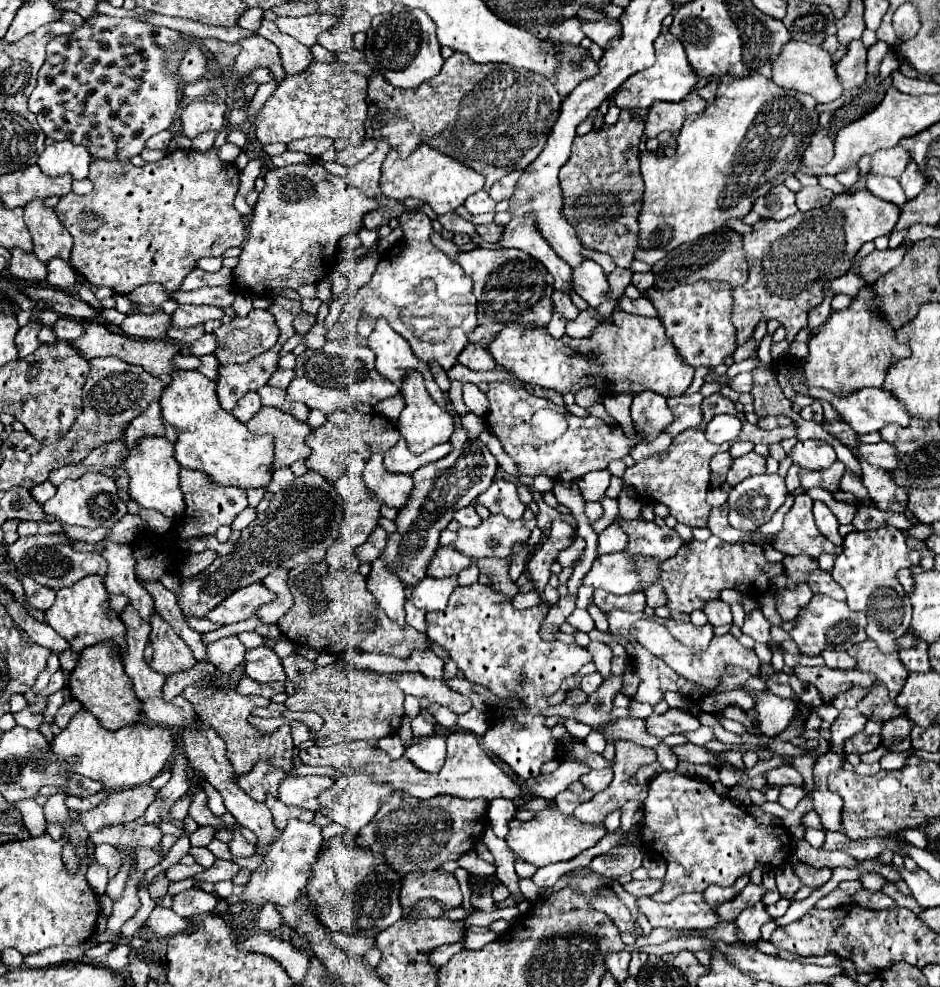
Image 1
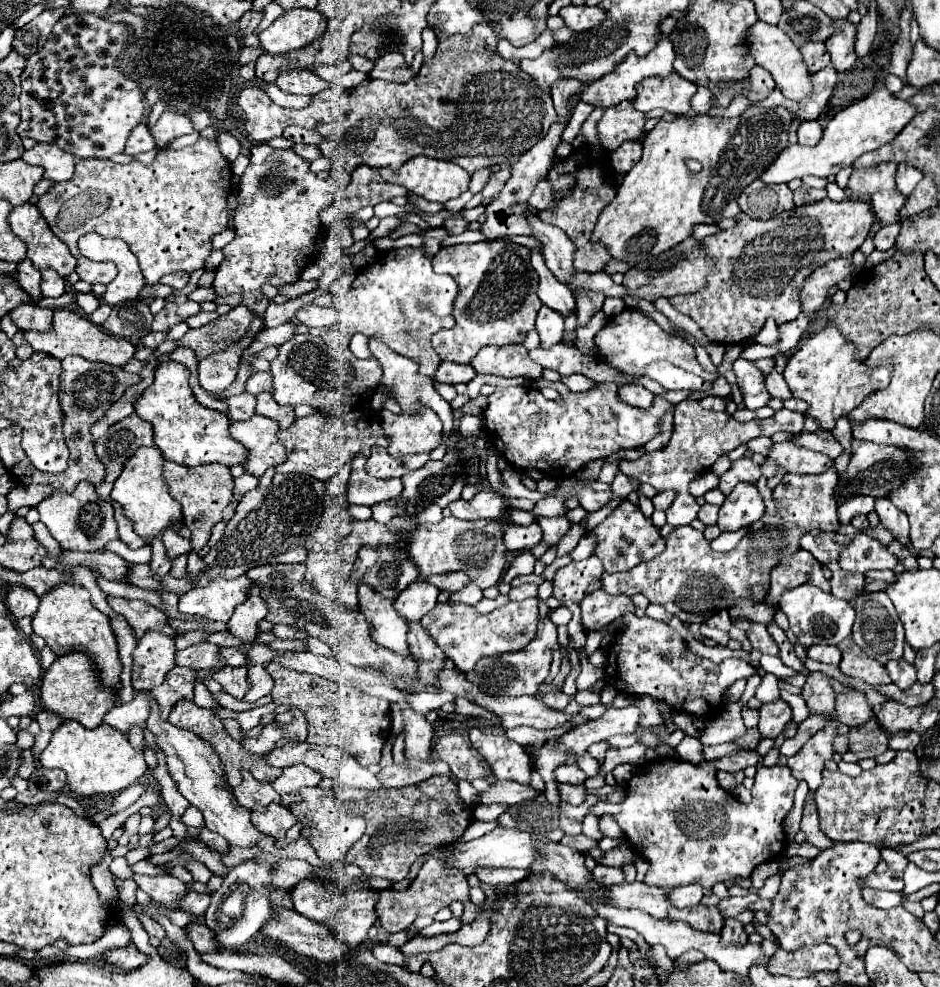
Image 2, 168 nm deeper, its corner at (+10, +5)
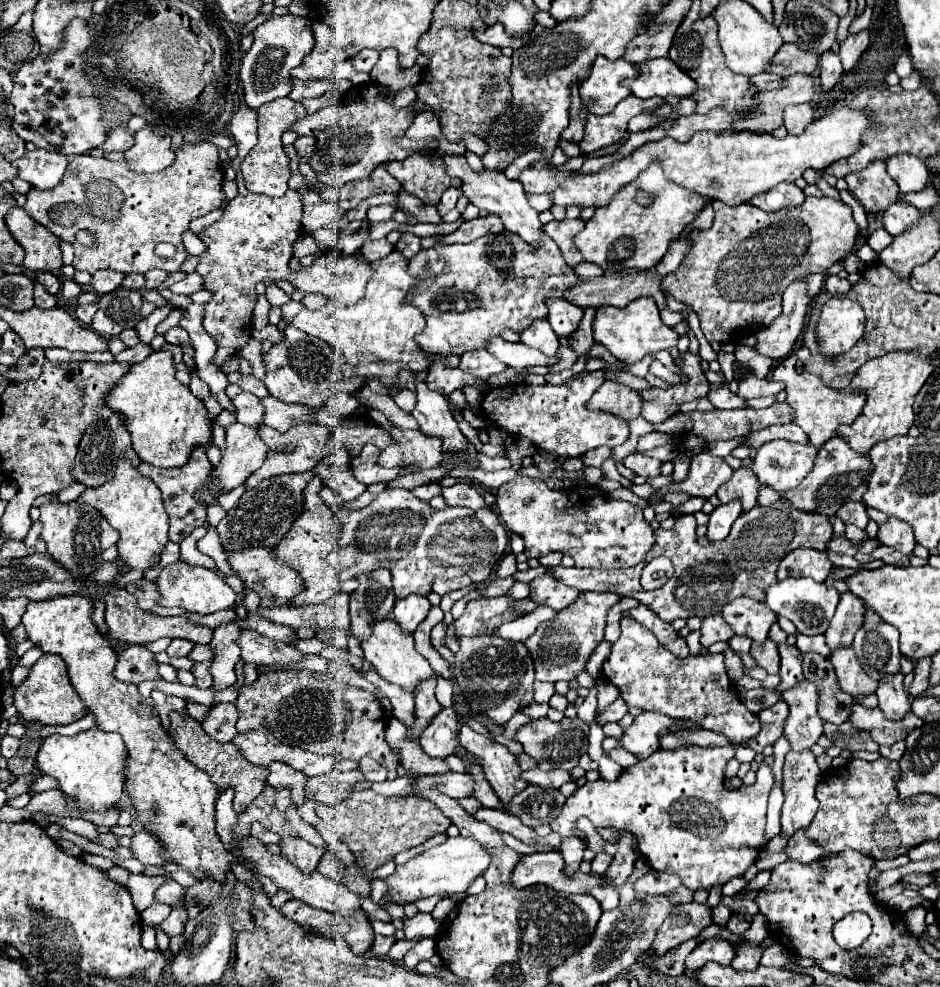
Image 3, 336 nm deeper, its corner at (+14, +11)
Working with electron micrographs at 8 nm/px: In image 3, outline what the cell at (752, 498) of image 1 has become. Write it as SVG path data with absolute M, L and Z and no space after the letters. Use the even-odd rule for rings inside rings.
M732 501L732 503L726 503L726 505L720 505L712 511L710 515L710 523L708 523L708 541L724 541L730 533L730 527L732 523L740 517L742 513L742 505L740 501Z

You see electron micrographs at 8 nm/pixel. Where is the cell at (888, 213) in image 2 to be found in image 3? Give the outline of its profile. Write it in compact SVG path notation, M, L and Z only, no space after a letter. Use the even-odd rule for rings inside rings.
M896 201L884 211L884 229L892 235L898 237L902 235L910 225L916 225L920 221L920 211L904 201Z

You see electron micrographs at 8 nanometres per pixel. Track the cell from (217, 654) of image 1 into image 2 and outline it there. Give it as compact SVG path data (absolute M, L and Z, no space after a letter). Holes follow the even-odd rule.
M208 641L178 651L176 665L206 669L206 671L220 671L224 667L220 661L220 647Z

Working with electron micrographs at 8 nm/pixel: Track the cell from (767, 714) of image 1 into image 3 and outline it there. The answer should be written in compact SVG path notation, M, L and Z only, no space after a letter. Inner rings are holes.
M778 701L768 709L762 709L758 713L762 729L760 733L748 741L748 747L752 747L756 753L762 753L762 749L766 745L774 745L780 737L782 737L782 729L784 729L784 721L788 717L788 705L786 701Z

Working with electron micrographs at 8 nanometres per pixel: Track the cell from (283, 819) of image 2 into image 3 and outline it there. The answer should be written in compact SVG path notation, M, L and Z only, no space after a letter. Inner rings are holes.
M252 823L250 825L250 837L258 839L264 845L268 845L268 843L280 843L280 837L274 835L274 833L270 833L262 823Z

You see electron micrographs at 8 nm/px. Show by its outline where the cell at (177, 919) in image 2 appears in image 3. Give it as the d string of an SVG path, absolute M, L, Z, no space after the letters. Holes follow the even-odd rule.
M153 904L140 913L141 922L145 925L159 925L170 914L171 907L164 904Z

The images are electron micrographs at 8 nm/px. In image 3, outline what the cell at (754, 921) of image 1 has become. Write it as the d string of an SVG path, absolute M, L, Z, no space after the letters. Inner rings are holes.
M718 939L718 941L704 941L704 943L700 943L700 945L686 957L684 967L686 967L688 971L698 971L700 967L704 967L704 965L710 963L710 961L728 967L732 959L734 959L734 947L732 947L732 943L722 941L722 939Z

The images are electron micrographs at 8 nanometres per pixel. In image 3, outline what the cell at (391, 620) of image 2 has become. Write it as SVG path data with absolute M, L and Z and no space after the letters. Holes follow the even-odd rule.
M394 619L390 621L380 621L378 625L374 625L374 633L372 633L374 639L366 641L364 643L364 653L366 653L366 659L374 665L374 669L378 671L378 675L390 683L396 683L400 687L404 687L406 691L410 693L416 693L418 685L424 681L424 679L432 679L434 677L434 671L430 667L430 663L414 649L414 639L412 639L412 653L408 651L408 647L404 647L400 641L394 641L394 639L384 639L384 637L402 637L402 631L398 629L398 625L394 625Z

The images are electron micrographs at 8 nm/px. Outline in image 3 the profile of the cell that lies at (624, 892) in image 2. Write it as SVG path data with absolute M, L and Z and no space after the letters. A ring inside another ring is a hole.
M532 853L524 855L510 877L514 889L526 889L534 885L546 885L562 893L588 893L592 887L606 887L602 877L596 873L584 875L576 873L574 879L568 879L564 873L564 859L560 853Z

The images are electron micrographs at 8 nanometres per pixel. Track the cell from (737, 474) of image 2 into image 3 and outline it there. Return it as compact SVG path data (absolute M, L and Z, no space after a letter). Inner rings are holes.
M740 467L734 471L732 479L728 483L724 483L718 489L718 499L720 503L730 503L730 501L740 501L742 503L742 511L750 511L752 507L756 507L756 497L758 497L758 479L754 477L754 473L750 473L748 467Z

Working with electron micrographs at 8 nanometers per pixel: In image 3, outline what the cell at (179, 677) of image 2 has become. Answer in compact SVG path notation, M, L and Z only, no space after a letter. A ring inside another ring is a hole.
M154 691L152 693L152 701L154 701L154 709L156 709L156 713L158 713L164 729L168 727L168 715L172 711L178 711L180 715L188 715L186 713L186 701L180 699L180 697L168 697L168 695L160 693L160 691Z

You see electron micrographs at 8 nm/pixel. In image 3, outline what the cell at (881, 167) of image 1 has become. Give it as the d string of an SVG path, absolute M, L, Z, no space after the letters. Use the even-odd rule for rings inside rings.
M872 161L866 169L854 171L844 179L850 187L850 193L868 213L884 211L890 203L898 201L898 185L894 185L894 179L888 177L884 161Z

